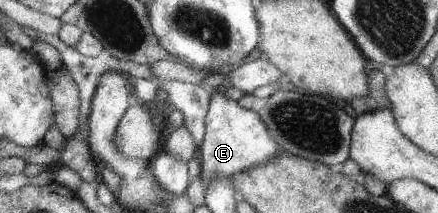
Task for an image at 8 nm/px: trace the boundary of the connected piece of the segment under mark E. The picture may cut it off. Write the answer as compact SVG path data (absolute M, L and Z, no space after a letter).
M224 89L212 94L210 107L206 118L207 132L200 152L200 177L206 189L216 177L230 178L236 172L246 170L258 164L268 163L277 158L285 150L272 139L267 125L258 112L258 106L245 109L228 97Z

